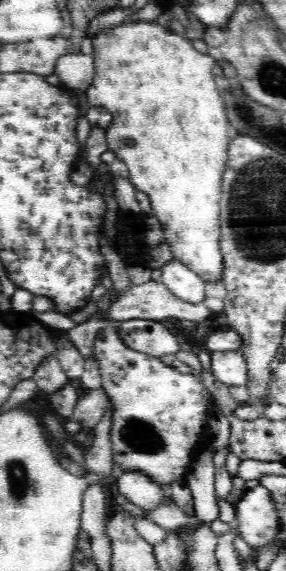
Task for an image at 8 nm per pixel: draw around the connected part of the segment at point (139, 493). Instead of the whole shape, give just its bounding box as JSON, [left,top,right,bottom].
[114,471,164,513]

